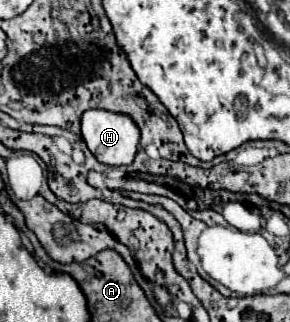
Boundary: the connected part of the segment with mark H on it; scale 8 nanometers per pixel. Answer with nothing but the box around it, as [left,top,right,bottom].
[82,110,140,166]

